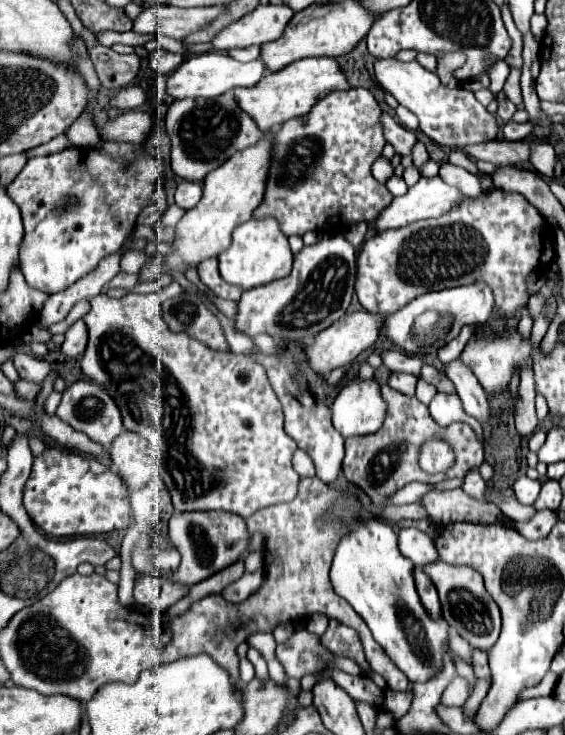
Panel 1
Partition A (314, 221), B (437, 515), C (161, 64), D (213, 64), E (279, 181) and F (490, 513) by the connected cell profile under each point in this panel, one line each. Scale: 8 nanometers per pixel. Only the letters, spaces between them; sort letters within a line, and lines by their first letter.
A E
B F
C
D

